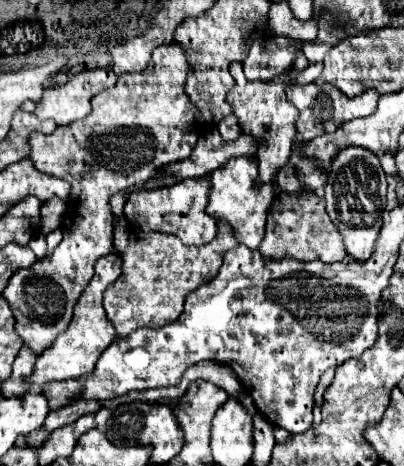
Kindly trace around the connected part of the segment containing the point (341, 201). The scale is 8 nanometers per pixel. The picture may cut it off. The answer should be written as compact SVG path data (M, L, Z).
M350 146L336 154L328 168L326 182L326 212L330 220L344 234L344 244L348 256L356 260L366 260L372 254L374 242L382 228L382 212L386 206L386 174L380 166L378 154L362 146Z

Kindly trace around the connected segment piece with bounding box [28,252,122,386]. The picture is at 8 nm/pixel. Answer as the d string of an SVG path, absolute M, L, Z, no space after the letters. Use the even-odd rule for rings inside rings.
M110 252L108 256L104 256L104 260L96 262L96 272L94 272L88 288L76 302L76 312L74 312L72 324L66 328L66 332L60 334L60 338L56 338L56 344L52 344L52 348L48 352L42 352L38 356L38 362L34 366L32 376L28 378L28 384L42 386L52 380L82 378L84 374L94 370L94 364L100 358L100 352L104 352L104 348L108 348L108 344L116 338L112 322L106 320L106 316L104 316L102 292L120 276L120 272L122 272L122 256L118 252Z

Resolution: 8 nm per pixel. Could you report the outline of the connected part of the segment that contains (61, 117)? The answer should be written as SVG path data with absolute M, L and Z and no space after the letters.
M111 67L84 70L74 80L68 80L62 90L46 90L44 98L38 102L34 114L38 118L52 118L56 124L70 124L78 118L84 118L90 114L90 100L103 90L113 88L118 78Z

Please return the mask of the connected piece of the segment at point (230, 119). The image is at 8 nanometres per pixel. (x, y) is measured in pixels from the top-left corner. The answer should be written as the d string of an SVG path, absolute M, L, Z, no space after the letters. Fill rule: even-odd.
M226 116L224 120L220 120L218 122L218 132L226 142L238 140L242 136L242 128L238 124L238 118L236 116Z

